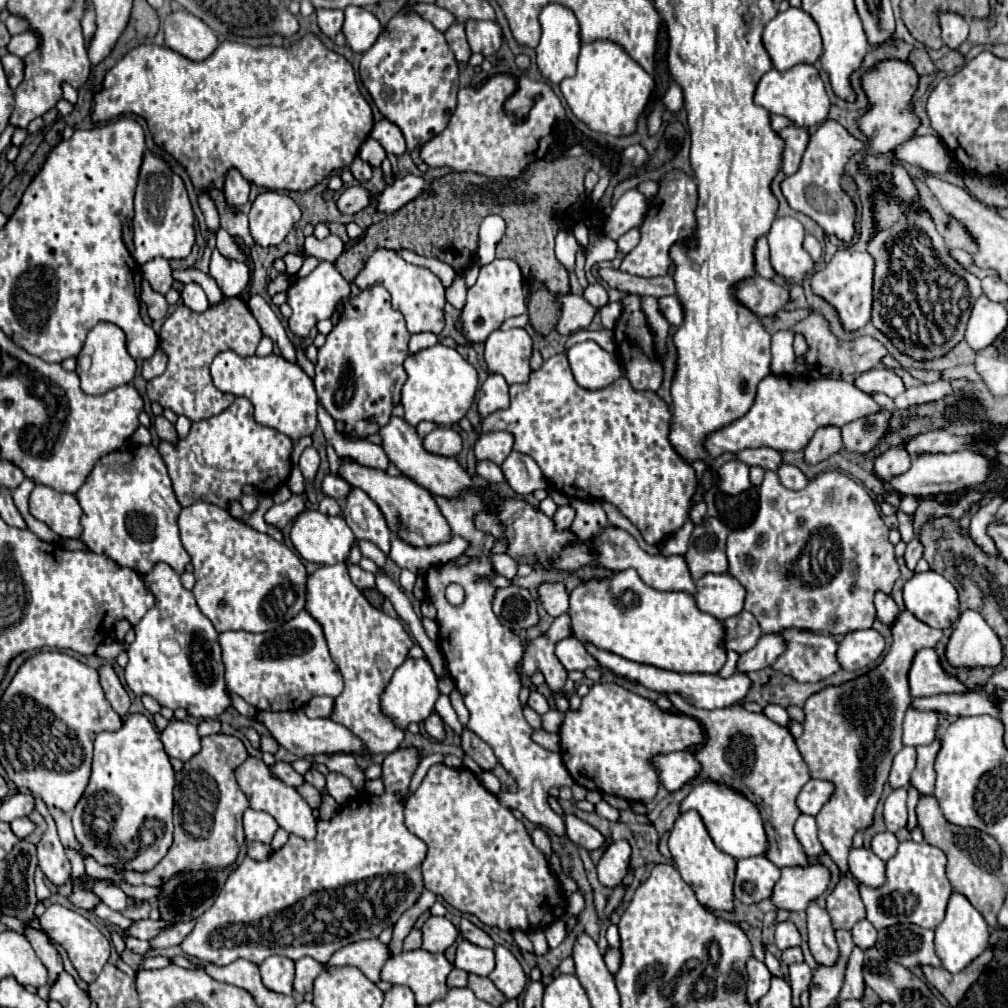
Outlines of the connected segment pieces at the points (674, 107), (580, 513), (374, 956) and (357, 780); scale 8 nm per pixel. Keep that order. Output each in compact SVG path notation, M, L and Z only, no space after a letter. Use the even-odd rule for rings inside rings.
M672 83L670 85L670 89L666 91L666 95L664 95L664 105L668 107L668 111L672 111L672 113L678 113L682 107L684 107L684 97L682 97L682 89L676 85L676 83Z
M574 499L570 505L574 505L574 509L576 509L576 521L572 523L570 529L580 539L594 537L606 525L606 513L604 513L604 509L600 507L598 501Z
M368 939L368 941L358 941L338 949L330 957L328 965L330 967L344 967L344 965L358 967L372 983L376 983L380 981L380 969L386 961L388 961L388 947L382 945L378 939Z
M322 753L322 755L316 757L316 763L324 763L330 771L346 775L356 785L356 789L362 791L364 773L356 765L356 759L354 759L352 753Z

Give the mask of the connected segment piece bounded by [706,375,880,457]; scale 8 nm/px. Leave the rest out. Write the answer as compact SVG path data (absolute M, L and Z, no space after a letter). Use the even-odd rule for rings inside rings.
M768 375L758 385L758 395L752 409L738 421L718 429L706 439L710 457L726 451L738 453L746 447L772 447L776 451L800 451L812 439L816 429L836 425L842 427L868 413L880 411L878 403L842 379L804 379L804 377L774 377Z

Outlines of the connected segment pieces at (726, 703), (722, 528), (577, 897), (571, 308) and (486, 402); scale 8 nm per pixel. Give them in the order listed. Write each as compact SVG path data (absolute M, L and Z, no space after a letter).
M584 643L586 651L606 669L614 671L616 675L620 677L626 677L630 681L636 681L640 685L644 685L646 689L652 689L652 691L658 691L658 693L678 693L682 695L688 703L700 707L700 709L720 709L720 707L732 707L736 703L740 703L744 699L744 695L748 693L750 689L750 679L742 673L736 673L728 679L720 677L720 675L700 675L700 673L694 673L694 675L688 675L688 673L676 673L676 671L666 671L666 669L658 669L658 667L652 667L652 665L644 665L644 663L636 663L636 661L628 661L616 653L610 653L610 651L604 651L604 649L598 649L596 645L592 643Z
M704 517L702 523L694 527L688 551L684 555L694 581L702 579L706 573L728 571L726 537L728 527L716 517Z
M577 891L567 898L567 910L570 914L578 915L583 910L583 896Z
M570 293L560 297L560 303L562 303L562 315L556 327L560 335L576 333L580 329L586 329L592 323L596 309L588 301L584 301L584 297Z
M490 373L478 391L480 417L486 417L498 409L506 409L508 403L510 403L508 401L508 383L504 381L504 377Z

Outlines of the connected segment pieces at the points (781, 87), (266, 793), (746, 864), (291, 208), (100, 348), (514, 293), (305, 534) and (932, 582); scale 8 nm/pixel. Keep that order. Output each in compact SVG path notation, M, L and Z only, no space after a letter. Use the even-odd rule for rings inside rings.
M794 65L788 71L770 69L768 73L764 73L764 77L760 79L760 83L756 87L754 103L768 109L774 115L788 117L792 123L796 123L798 127L804 127L804 129L812 129L812 127L818 127L820 123L824 123L828 119L828 111L830 111L830 99L826 95L824 83L814 65Z
M248 755L248 759L246 759L240 767L236 767L234 775L236 775L236 781L238 781L240 789L242 789L244 795L248 797L252 809L270 813L270 815L276 819L276 823L278 823L286 833L298 835L298 837L302 837L302 839L312 839L312 837L316 835L316 817L314 817L310 805L300 797L300 793L298 793L294 787L288 787L286 783L282 783L280 779L276 779L276 777L272 775L270 767L268 767L262 759Z
M766 855L738 859L734 897L744 905L756 905L772 897L772 889L778 879L780 869Z
M264 191L256 197L248 213L250 233L262 247L278 245L298 223L300 215L300 207L288 195Z
M98 323L94 329L90 329L86 343L82 347L82 355L88 355L92 359L90 369L80 373L82 391L88 395L104 395L106 391L110 391L118 385L126 385L132 381L132 377L136 373L136 363L126 351L126 337L124 337L122 329L112 323Z
M494 259L490 265L480 267L480 275L474 287L468 289L468 299L462 309L462 333L468 341L484 341L488 333L500 327L508 317L526 313L526 295L522 287L522 273L514 261Z
M304 511L304 513L300 513L296 523L292 525L290 539L292 539L296 551L300 553L302 559L318 563L318 565L334 565L334 563L346 561L348 555L350 555L352 545L358 543L356 535L346 525L344 517L340 517L340 515L338 517L322 515L320 511Z
M936 571L914 573L904 585L904 605L914 617L936 629L946 629L960 617L954 585Z

